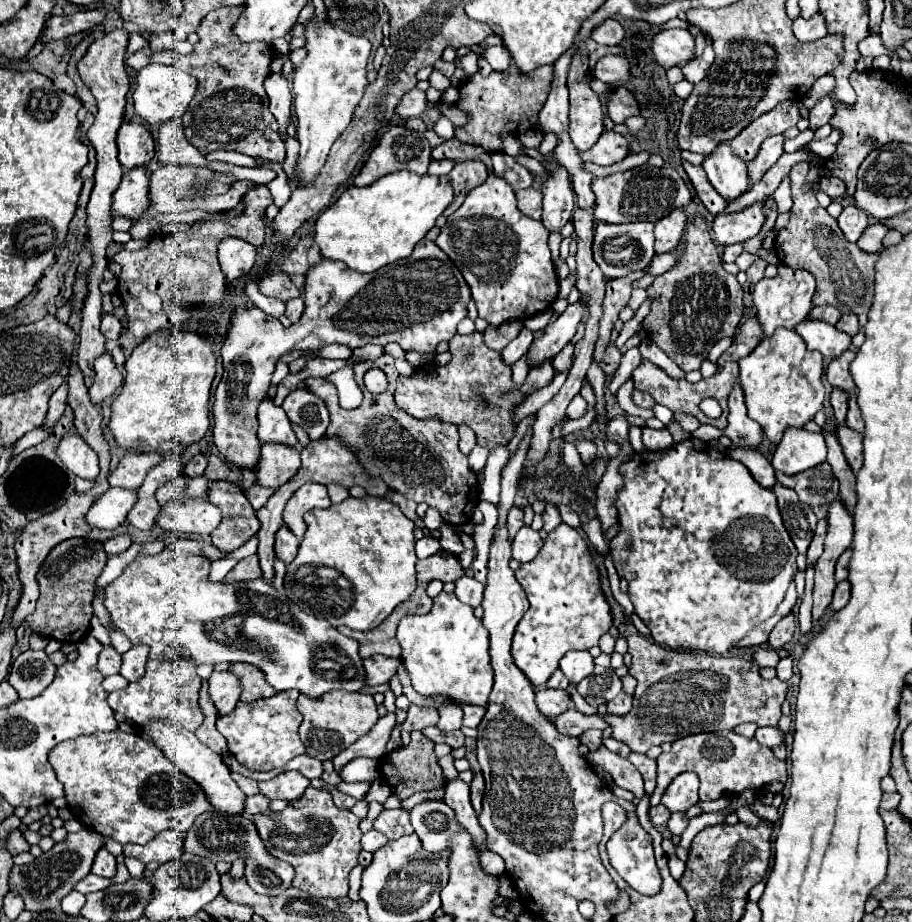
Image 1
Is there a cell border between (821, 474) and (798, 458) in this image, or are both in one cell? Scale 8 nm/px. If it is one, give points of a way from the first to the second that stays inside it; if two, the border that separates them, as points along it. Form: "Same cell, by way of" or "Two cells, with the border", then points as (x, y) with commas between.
Two cells, with the border (788, 475), (796, 475), (796, 473), (801, 473), (806, 471), (806, 469), (811, 469), (816, 467), (816, 465), (820, 465), (820, 463), (826, 462)

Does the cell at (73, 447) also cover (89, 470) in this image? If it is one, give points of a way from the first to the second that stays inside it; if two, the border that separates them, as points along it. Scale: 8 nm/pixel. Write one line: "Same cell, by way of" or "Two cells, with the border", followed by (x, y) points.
Same cell, by way of (86, 471)

